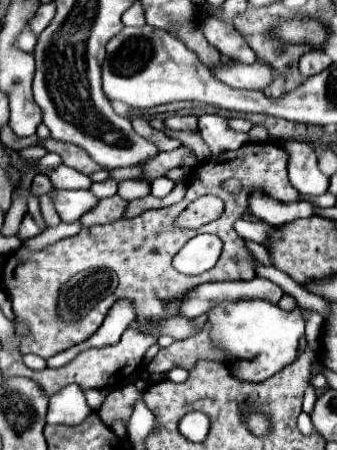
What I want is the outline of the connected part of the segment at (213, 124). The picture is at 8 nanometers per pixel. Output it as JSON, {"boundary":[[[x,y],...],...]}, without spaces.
{"boundary":[[[201,114],[199,116],[199,134],[211,148],[213,158],[221,152],[237,150],[249,142],[249,134],[231,130],[229,118],[217,116],[217,114]]]}

